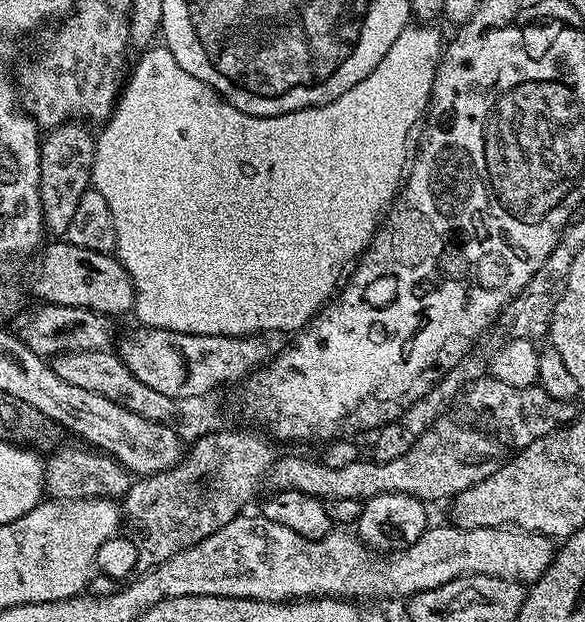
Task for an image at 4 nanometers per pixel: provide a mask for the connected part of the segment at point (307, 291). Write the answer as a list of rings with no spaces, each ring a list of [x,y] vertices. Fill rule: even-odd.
[[[408,25],[401,37],[389,45],[389,53],[381,57],[381,65],[377,65],[377,69],[373,69],[365,81],[349,89],[349,93],[341,93],[341,97],[320,107],[306,107],[273,117],[241,113],[241,109],[226,103],[212,87],[205,85],[205,81],[197,81],[193,73],[185,73],[185,69],[177,65],[177,57],[173,57],[166,45],[155,45],[144,50],[147,52],[140,57],[131,80],[130,75],[126,80],[111,118],[102,124],[103,132],[98,132],[91,170],[91,187],[101,193],[105,201],[109,201],[109,213],[113,213],[114,254],[131,278],[135,290],[133,315],[140,319],[143,327],[160,327],[194,335],[244,336],[267,333],[263,331],[295,333],[306,327],[307,322],[323,310],[328,300],[336,294],[345,272],[370,247],[385,212],[392,206],[404,182],[405,168],[409,163],[407,138],[415,122],[417,127],[424,118],[427,104],[431,101],[435,71],[445,50],[445,35],[443,39],[442,33],[431,26],[435,25]]]

